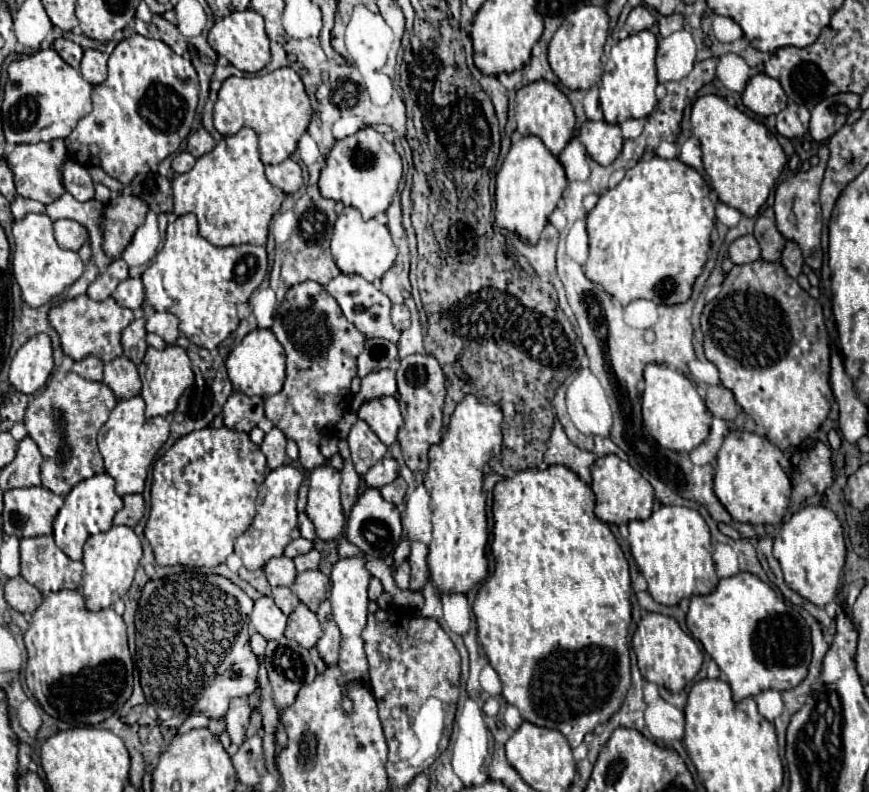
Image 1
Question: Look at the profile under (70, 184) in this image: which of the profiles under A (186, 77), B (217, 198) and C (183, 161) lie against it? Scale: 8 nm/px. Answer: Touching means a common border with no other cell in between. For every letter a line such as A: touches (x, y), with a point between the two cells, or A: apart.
A: touches (77, 162)
B: apart
C: apart

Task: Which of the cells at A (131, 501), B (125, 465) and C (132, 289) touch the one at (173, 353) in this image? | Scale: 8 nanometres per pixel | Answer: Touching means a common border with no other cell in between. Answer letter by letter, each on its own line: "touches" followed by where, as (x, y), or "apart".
A: apart
B: touches (144, 409)
C: apart

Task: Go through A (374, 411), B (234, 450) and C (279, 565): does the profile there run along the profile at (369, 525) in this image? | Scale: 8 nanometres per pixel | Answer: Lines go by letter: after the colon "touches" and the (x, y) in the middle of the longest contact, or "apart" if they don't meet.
A: apart
B: apart
C: apart

